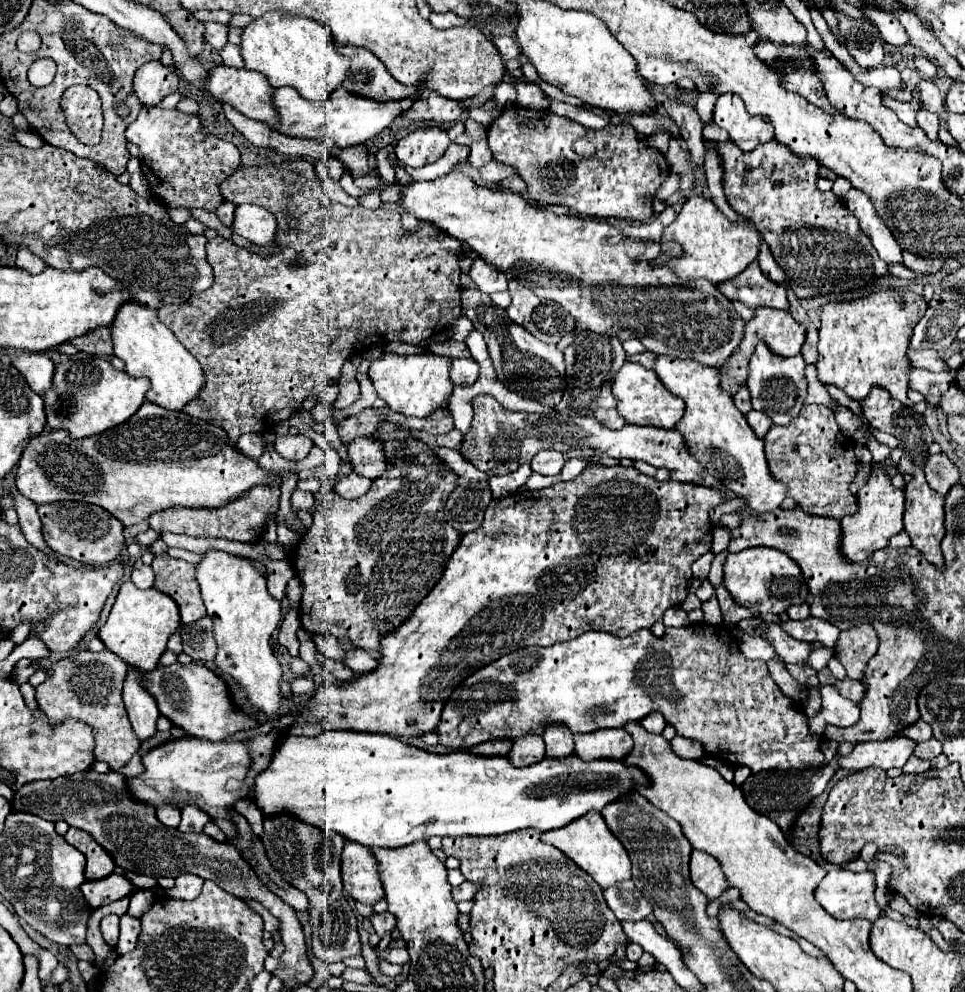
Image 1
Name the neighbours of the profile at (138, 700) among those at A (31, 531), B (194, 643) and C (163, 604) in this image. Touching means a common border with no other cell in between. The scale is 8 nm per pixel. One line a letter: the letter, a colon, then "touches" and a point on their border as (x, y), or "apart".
A: apart
B: apart
C: touches (136, 668)

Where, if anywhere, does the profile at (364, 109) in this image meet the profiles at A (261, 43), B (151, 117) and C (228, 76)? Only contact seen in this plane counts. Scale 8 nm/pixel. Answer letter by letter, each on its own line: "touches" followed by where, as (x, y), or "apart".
A: touches (307, 98)
B: apart
C: touches (275, 108)

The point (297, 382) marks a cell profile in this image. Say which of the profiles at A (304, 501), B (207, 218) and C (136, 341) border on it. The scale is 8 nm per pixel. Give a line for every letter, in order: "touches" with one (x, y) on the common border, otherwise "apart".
A: apart
B: touches (223, 237)
C: touches (189, 351)

